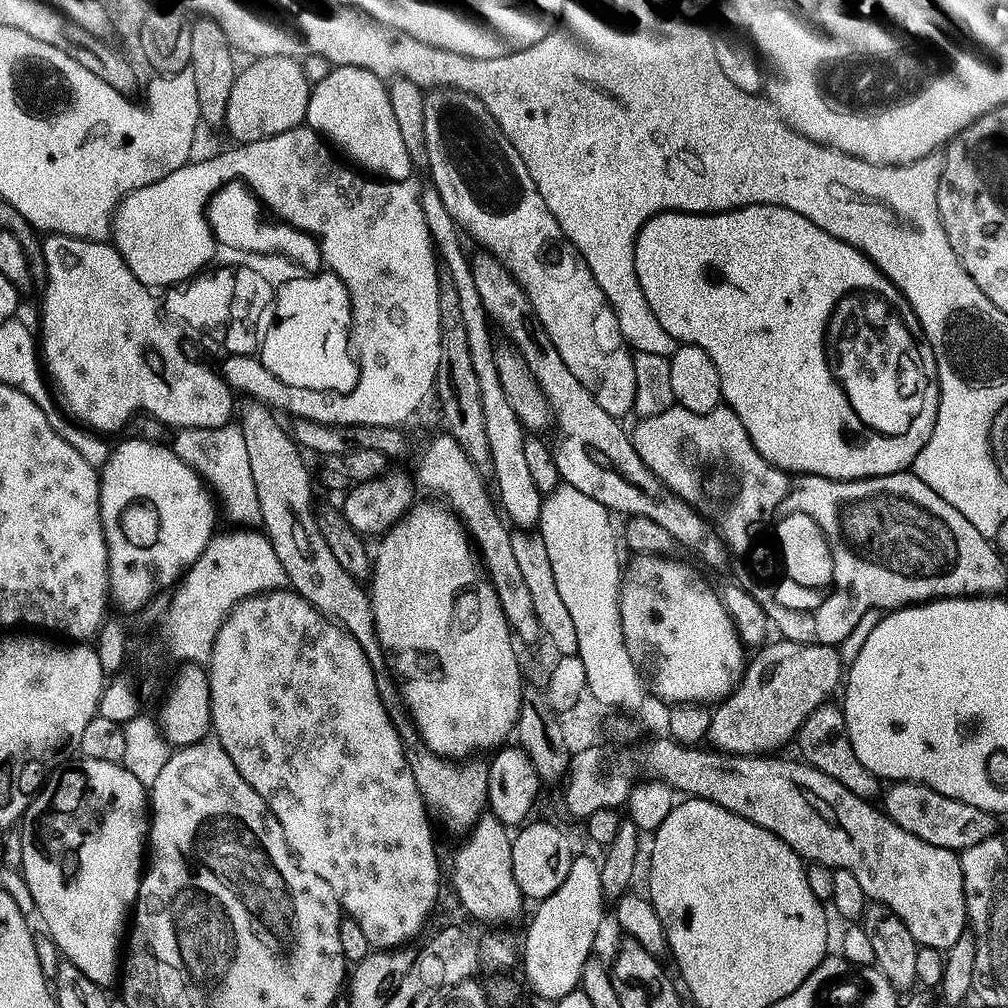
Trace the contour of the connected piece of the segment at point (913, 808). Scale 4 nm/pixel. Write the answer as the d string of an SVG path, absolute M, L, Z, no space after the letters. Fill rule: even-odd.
M897 781L889 788L891 789L888 792L886 790L883 793L885 796L882 808L885 815L908 833L922 838L924 842L931 845L961 852L977 845L980 841L991 839L997 833L995 832L997 817L993 813L979 810L969 803L948 798L932 787L915 784L912 781Z

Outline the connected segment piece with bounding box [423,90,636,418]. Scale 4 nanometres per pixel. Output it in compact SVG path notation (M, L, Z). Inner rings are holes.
M432 90L425 95L424 106L425 157L428 172L432 175L430 184L441 195L446 210L450 210L450 218L454 218L457 228L467 235L469 232L480 243L479 247L500 262L527 290L534 314L546 330L550 342L554 342L554 350L562 354L562 362L566 362L570 374L574 374L574 378L590 390L606 414L624 418L634 409L633 349L625 342L618 318L597 284L591 278L572 280L572 244L550 214L546 202L542 202L542 194L538 194L526 166L520 161L520 155L510 146L494 118L486 115L480 101L467 92Z

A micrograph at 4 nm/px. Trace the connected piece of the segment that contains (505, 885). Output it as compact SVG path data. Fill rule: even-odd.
M485 814L467 833L464 845L452 858L452 888L465 910L488 924L512 924L524 912L526 897L514 882L512 836L497 816Z

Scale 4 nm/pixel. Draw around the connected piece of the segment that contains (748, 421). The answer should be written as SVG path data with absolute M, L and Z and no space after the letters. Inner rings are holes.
M747 204L745 208L707 214L659 212L636 235L634 270L654 318L662 322L662 330L680 344L698 346L698 350L710 354L710 362L718 370L723 403L738 414L746 434L750 434L750 442L754 442L766 463L788 473L820 475L831 480L865 480L868 476L889 476L911 469L922 446L932 437L940 401L938 370L932 347L925 340L908 299L854 246L834 238L834 234L826 234L810 218L773 204Z

